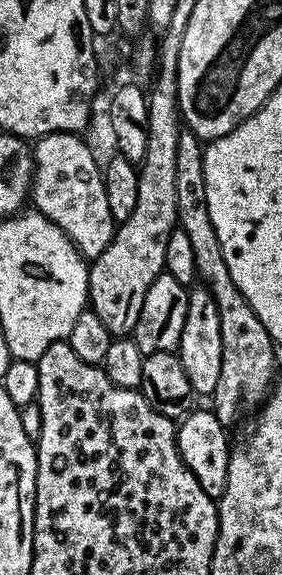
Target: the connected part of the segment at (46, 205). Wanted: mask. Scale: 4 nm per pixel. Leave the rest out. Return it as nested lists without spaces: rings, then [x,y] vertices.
[[[61,130],[41,135],[33,143],[34,182],[30,185],[29,201],[33,209],[52,224],[56,224],[72,240],[79,254],[93,260],[108,248],[116,229],[111,210],[108,209],[108,192],[104,192],[102,166],[94,150],[77,133]]]

